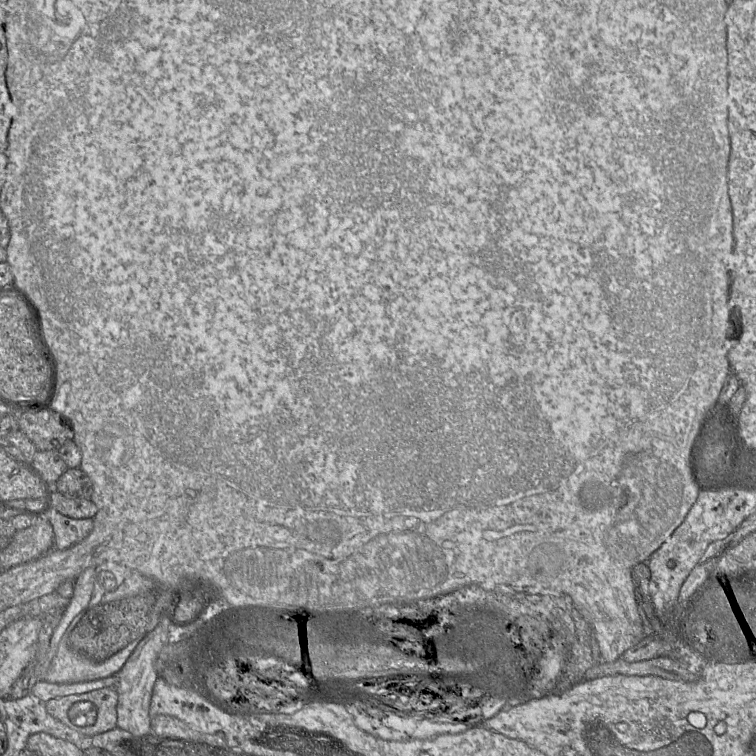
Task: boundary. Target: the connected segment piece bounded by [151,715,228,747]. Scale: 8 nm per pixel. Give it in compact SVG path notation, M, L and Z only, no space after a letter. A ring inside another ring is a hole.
M157 715L151 718L151 733L170 739L184 739L199 743L207 743L216 747L228 747L223 732L213 734L192 728L182 720L170 715Z

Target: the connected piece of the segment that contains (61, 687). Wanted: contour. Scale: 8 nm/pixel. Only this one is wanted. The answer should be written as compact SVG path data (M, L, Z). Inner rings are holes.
M116 676L70 684L49 683L43 679L40 679L33 686L32 694L43 702L47 702L53 698L68 696L72 694L82 694L105 687L115 688L115 686Z

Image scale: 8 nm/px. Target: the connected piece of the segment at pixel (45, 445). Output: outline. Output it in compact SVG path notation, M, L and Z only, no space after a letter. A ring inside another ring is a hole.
M52 408L18 413L18 425L38 451L58 451L66 441L73 439L68 421Z

